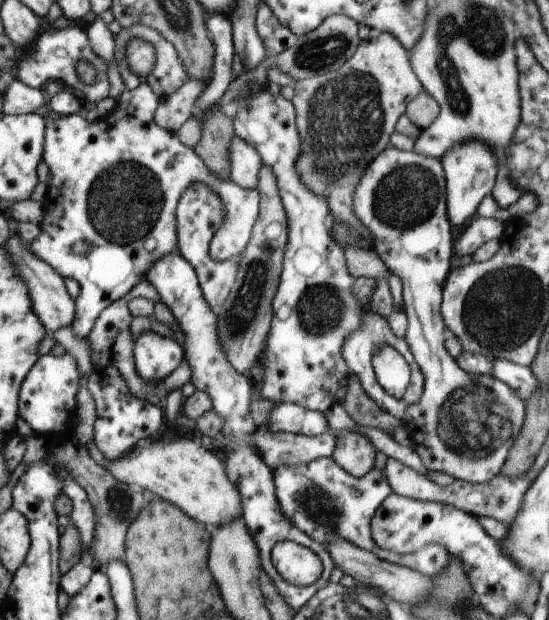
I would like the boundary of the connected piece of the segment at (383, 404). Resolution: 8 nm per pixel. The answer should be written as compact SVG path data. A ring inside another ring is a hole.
M370 310L362 316L364 322L362 322L362 328L358 332L354 332L352 336L346 338L346 342L342 344L342 358L346 360L348 368L350 368L350 374L358 380L362 392L366 394L366 398L370 398L370 402L374 402L374 406L378 406L378 410L382 410L382 414L390 414L390 418L398 418L400 422L404 420L404 414L406 414L406 408L410 404L414 404L420 396L422 396L422 390L424 390L424 376L418 368L418 364L414 362L404 338L396 338L392 332L390 332L390 326L388 326L388 320L372 314ZM376 346L390 346L394 348L408 364L410 364L410 372L412 372L412 378L410 378L410 386L406 386L406 394L402 398L392 398L388 396L376 382L376 376L374 376L374 368L372 368L372 358L374 358L374 348Z

